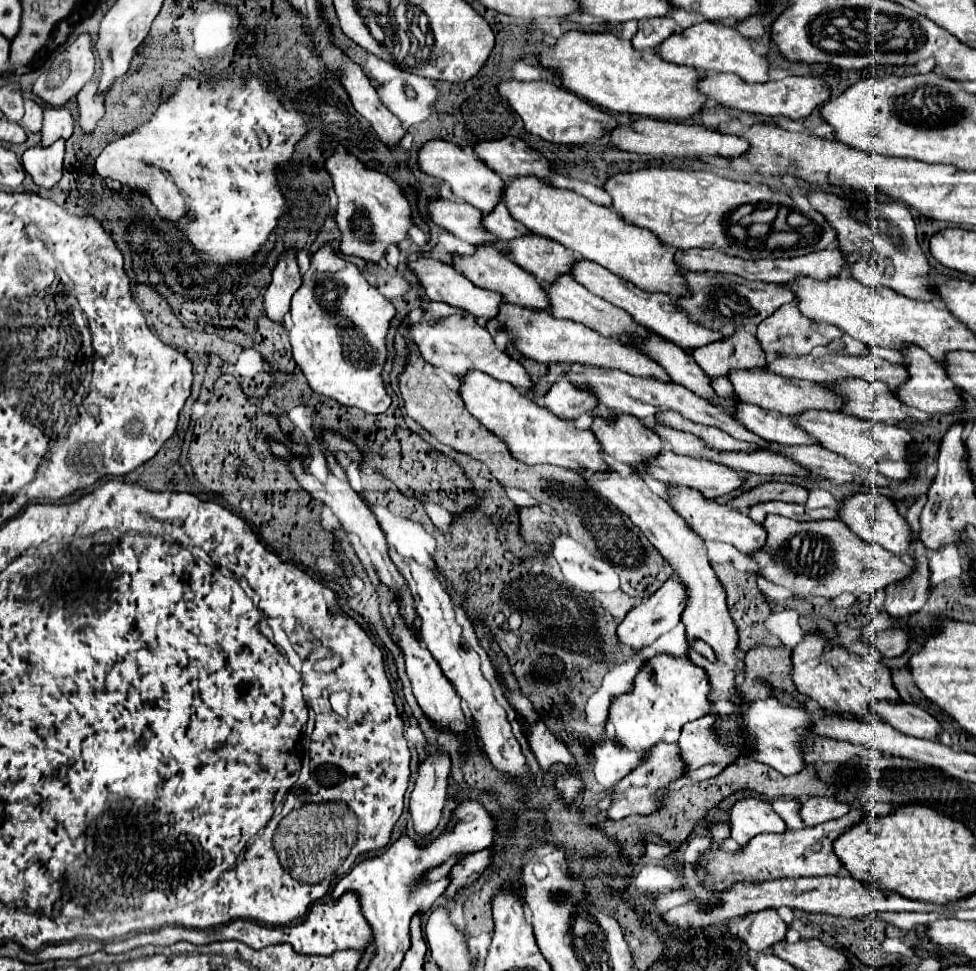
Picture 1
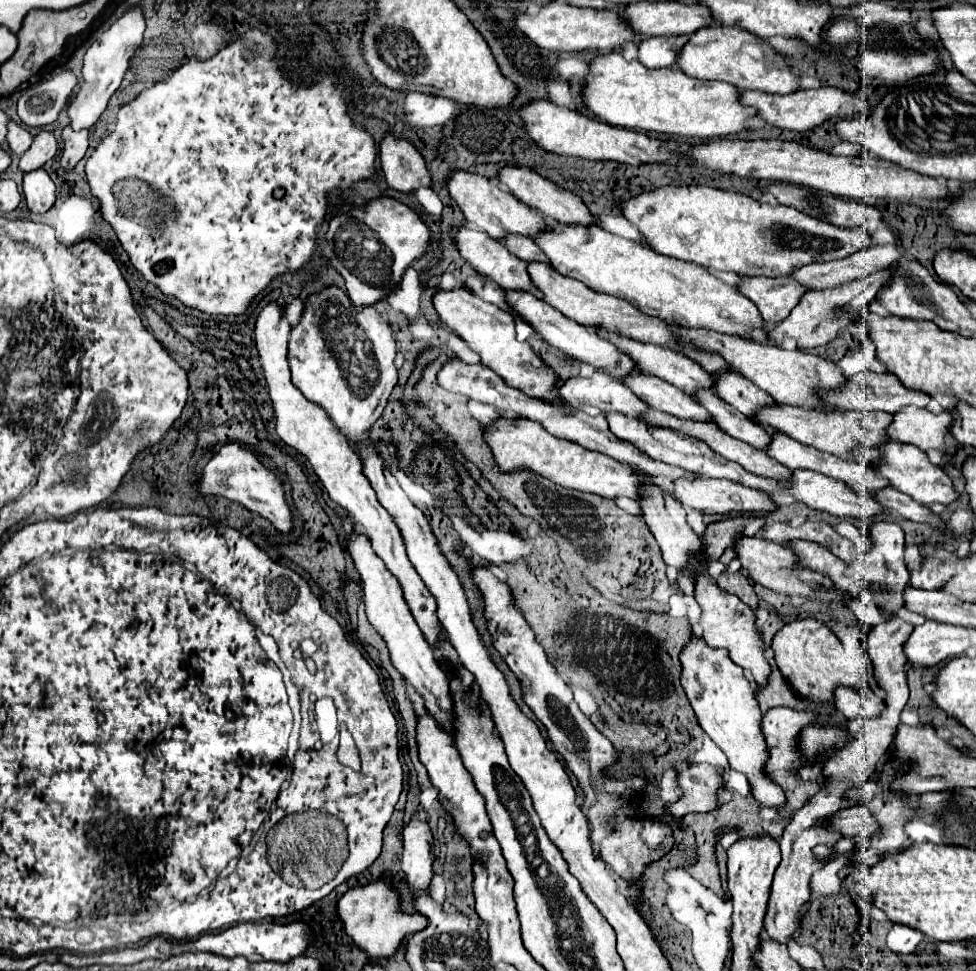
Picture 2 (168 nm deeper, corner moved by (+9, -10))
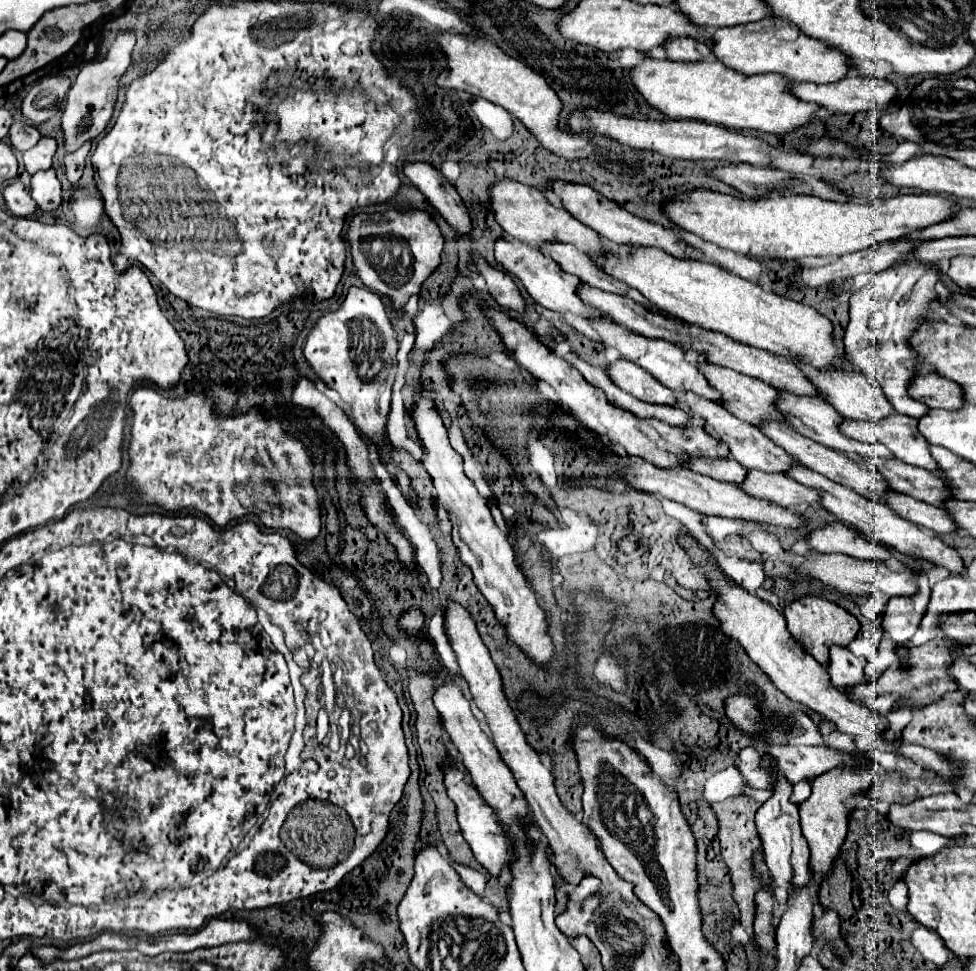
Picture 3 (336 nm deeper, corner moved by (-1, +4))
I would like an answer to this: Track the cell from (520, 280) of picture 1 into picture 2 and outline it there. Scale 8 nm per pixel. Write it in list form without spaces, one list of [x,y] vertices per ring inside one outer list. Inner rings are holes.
[[[503,290],[503,294],[507,296],[507,302],[513,308],[513,312],[521,320],[525,320],[529,326],[533,326],[535,332],[539,332],[553,348],[559,348],[567,356],[577,358],[577,360],[587,362],[587,364],[593,364],[597,368],[607,368],[615,378],[621,378],[621,376],[629,374],[633,370],[633,366],[635,366],[633,360],[629,356],[621,354],[611,342],[601,340],[597,334],[589,332],[585,326],[573,322],[571,318],[565,318],[559,310],[553,310],[549,304],[545,304],[543,300],[539,300],[535,294],[529,294],[529,292],[513,292],[513,290]]]

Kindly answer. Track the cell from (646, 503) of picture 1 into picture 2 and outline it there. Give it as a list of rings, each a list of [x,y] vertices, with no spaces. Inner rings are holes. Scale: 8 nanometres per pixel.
[[[695,634],[691,636],[691,642],[685,644],[679,662],[683,666],[681,684],[691,702],[691,708],[695,710],[701,728],[727,754],[729,764],[749,778],[755,798],[765,808],[781,806],[785,802],[783,790],[777,784],[769,782],[763,772],[767,760],[767,746],[763,742],[763,734],[759,728],[763,714],[759,710],[759,704],[743,670],[729,658],[727,650],[711,648],[703,638]]]

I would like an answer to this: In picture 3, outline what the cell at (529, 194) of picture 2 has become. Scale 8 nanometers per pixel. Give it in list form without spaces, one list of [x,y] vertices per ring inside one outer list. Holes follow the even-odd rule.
[[[553,182],[551,184],[553,192],[563,200],[563,208],[569,210],[577,220],[581,220],[583,224],[587,224],[589,228],[593,228],[595,232],[599,232],[601,236],[605,236],[609,242],[613,244],[627,244],[627,246],[643,246],[643,248],[663,248],[667,254],[675,256],[675,258],[695,258],[687,254],[687,244],[673,232],[667,230],[659,224],[653,224],[649,220],[643,220],[635,214],[629,214],[625,208],[621,208],[619,204],[607,200],[605,196],[601,196],[599,192],[595,192],[591,186],[585,184],[567,184],[567,182]]]

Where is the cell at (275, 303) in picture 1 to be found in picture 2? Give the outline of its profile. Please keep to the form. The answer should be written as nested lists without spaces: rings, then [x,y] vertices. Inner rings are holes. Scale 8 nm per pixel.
[[[269,302],[257,316],[255,322],[255,342],[259,350],[259,360],[263,366],[263,374],[269,386],[269,394],[273,400],[275,408],[275,418],[277,418],[277,434],[279,438],[301,452],[313,466],[315,474],[319,476],[321,484],[329,492],[329,498],[343,506],[349,514],[353,514],[355,524],[359,524],[361,532],[369,536],[375,554],[385,562],[385,566],[391,570],[391,574],[401,582],[405,600],[411,608],[411,614],[415,622],[419,624],[421,632],[425,634],[427,642],[431,646],[437,644],[439,632],[441,632],[441,622],[435,616],[435,598],[429,594],[425,584],[421,582],[419,574],[413,570],[407,554],[405,554],[405,544],[401,538],[401,532],[397,526],[393,526],[393,518],[385,514],[385,508],[377,502],[377,496],[373,494],[373,488],[369,486],[369,480],[365,474],[361,474],[361,458],[357,458],[357,452],[351,450],[347,438],[343,434],[337,434],[333,422],[321,410],[315,402],[307,400],[291,382],[289,374],[289,364],[287,364],[287,340],[289,340],[291,324],[285,316],[285,308],[281,308],[277,302]]]

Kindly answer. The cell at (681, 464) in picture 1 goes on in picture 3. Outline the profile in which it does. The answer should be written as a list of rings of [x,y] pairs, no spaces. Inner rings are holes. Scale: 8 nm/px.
[[[749,470],[747,480],[741,484],[741,488],[755,498],[765,498],[787,508],[805,508],[819,504],[819,492],[815,492],[815,488],[799,484],[787,474]]]

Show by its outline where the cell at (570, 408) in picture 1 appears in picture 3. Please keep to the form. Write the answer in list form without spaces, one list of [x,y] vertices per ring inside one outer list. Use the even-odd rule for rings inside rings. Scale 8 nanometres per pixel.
[[[617,360],[607,368],[607,372],[623,392],[629,392],[639,400],[645,400],[649,404],[671,404],[671,406],[677,402],[673,390],[663,386],[647,370],[643,370],[633,362]]]

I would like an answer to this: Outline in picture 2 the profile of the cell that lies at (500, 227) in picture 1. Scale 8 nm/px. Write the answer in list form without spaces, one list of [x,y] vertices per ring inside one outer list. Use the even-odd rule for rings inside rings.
[[[511,236],[509,238],[503,238],[501,240],[505,244],[505,248],[515,254],[517,258],[525,260],[525,262],[531,262],[531,260],[539,260],[539,262],[549,262],[545,258],[545,254],[541,252],[541,248],[531,240],[531,238],[525,238],[525,236]]]

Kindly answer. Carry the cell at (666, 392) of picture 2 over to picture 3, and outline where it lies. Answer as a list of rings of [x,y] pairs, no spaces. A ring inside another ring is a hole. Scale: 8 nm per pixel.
[[[679,392],[679,396],[685,398],[685,402],[689,404],[691,412],[695,416],[701,416],[705,422],[707,422],[707,428],[711,432],[715,432],[731,450],[731,456],[743,466],[743,468],[749,468],[749,470],[761,470],[761,472],[787,472],[787,464],[791,464],[791,456],[781,448],[777,446],[773,440],[769,440],[759,428],[735,418],[731,412],[727,412],[723,406],[719,404],[713,404],[709,400],[703,400],[691,392]]]

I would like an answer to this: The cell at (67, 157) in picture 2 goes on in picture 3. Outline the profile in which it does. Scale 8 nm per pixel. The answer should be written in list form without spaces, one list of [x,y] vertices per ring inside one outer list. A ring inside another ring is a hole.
[[[85,142],[77,152],[73,154],[67,154],[65,156],[65,172],[67,172],[67,180],[75,186],[83,174],[83,168],[85,168],[85,158],[89,154],[89,148],[91,148],[91,142]]]

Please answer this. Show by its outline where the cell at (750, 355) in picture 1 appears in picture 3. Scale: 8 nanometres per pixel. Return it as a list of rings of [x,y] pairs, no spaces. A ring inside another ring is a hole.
[[[779,390],[779,404],[777,408],[787,416],[787,422],[791,428],[795,428],[799,434],[827,446],[833,448],[837,452],[845,452],[845,454],[857,454],[861,458],[885,458],[891,460],[895,456],[891,456],[891,452],[887,452],[887,448],[883,448],[883,444],[867,444],[867,442],[857,442],[853,438],[847,438],[845,434],[841,434],[839,424],[843,422],[843,416],[839,416],[839,412],[835,412],[835,408],[819,398],[807,398],[807,396],[791,396],[787,392]]]

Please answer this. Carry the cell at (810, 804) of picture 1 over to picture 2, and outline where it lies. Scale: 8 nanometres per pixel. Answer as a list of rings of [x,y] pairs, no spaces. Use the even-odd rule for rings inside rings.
[[[853,806],[847,810],[839,810],[833,814],[833,822],[829,822],[833,830],[841,836],[871,836],[877,830],[877,822],[865,806]]]

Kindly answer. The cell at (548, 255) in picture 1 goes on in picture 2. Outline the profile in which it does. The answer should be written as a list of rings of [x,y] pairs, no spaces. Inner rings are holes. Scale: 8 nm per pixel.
[[[529,262],[527,264],[527,270],[529,270],[529,278],[533,280],[533,284],[537,286],[537,290],[541,290],[541,294],[545,296],[545,302],[553,308],[557,308],[559,312],[563,312],[567,318],[579,322],[579,324],[585,324],[585,326],[593,326],[593,324],[601,324],[605,326],[607,330],[615,330],[615,332],[621,332],[633,340],[641,340],[641,342],[651,342],[651,344],[657,344],[657,346],[663,346],[663,348],[671,348],[671,350],[677,350],[677,352],[683,352],[685,356],[693,358],[697,364],[701,364],[707,372],[721,372],[721,370],[727,370],[729,366],[717,356],[717,354],[705,354],[705,352],[699,352],[695,348],[687,348],[687,346],[679,346],[675,342],[675,334],[669,330],[669,324],[659,320],[659,318],[653,318],[653,316],[647,316],[647,314],[641,314],[637,308],[629,306],[629,302],[621,300],[621,298],[613,298],[609,294],[601,294],[601,292],[595,292],[591,290],[589,286],[585,286],[583,282],[577,282],[569,276],[563,276],[559,274],[555,268],[551,268],[549,264],[545,262]]]

